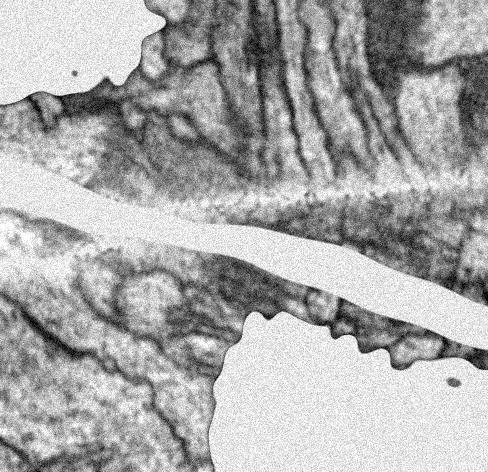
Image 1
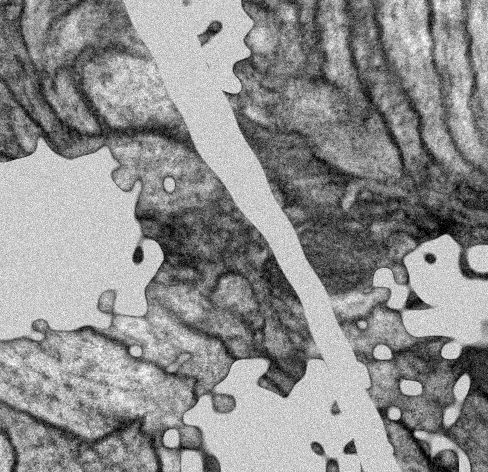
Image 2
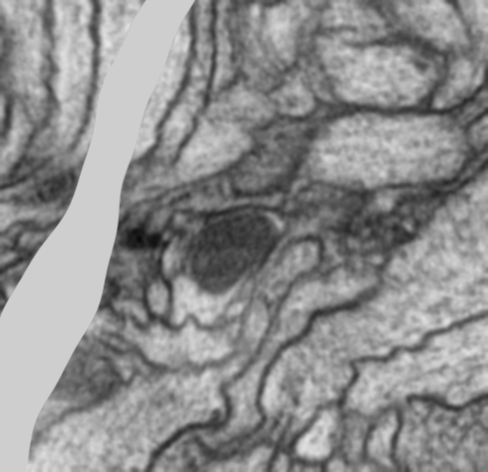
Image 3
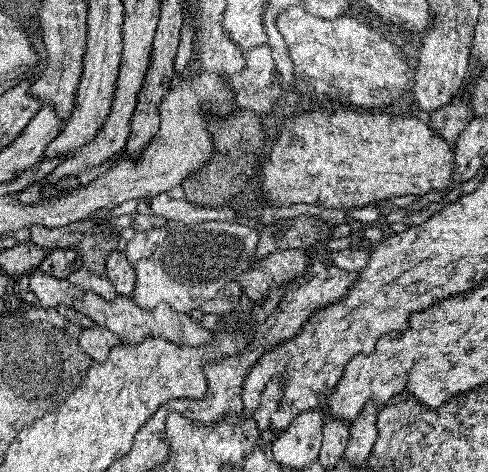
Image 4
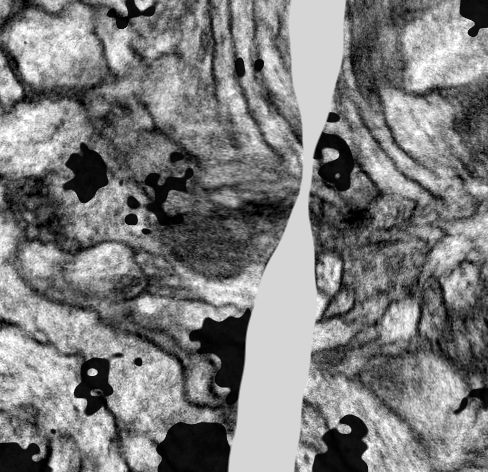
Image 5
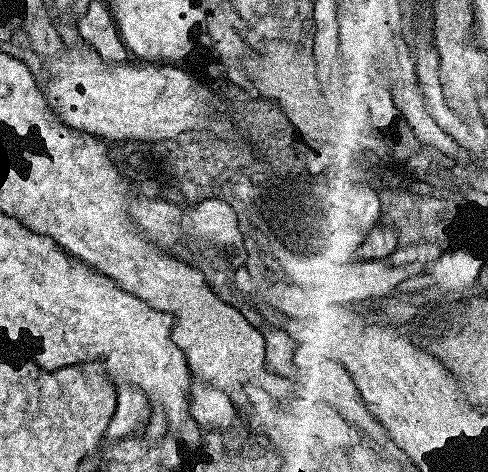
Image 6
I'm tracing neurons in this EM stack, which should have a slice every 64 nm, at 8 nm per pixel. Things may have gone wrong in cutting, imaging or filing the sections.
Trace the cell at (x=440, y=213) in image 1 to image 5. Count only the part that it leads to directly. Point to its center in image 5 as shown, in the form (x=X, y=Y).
(x=423, y=216)

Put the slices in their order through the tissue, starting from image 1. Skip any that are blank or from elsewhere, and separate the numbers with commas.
1, 5, 6, 2, 3, 4

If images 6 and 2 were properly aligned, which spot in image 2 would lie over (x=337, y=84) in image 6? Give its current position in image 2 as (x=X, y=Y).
(x=355, y=111)

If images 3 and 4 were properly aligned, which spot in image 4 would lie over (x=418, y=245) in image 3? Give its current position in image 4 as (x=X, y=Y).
(x=405, y=237)

